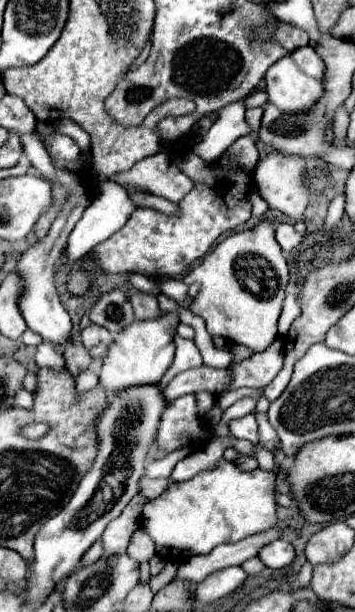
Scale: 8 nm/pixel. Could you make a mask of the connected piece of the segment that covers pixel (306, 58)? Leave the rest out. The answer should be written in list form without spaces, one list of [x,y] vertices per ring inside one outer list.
[[[304,46],[304,48],[300,48],[300,50],[294,50],[294,52],[292,52],[292,60],[296,62],[296,66],[298,66],[304,74],[308,74],[308,76],[312,76],[312,78],[316,78],[316,80],[322,80],[322,78],[324,78],[326,64],[322,62],[322,58],[316,54],[316,50],[314,50],[312,46]]]

